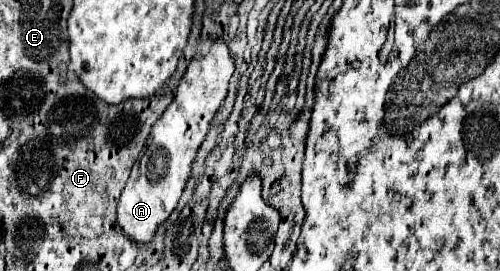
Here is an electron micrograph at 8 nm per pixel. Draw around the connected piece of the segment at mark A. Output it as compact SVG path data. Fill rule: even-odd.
M214 40L210 52L204 58L194 58L190 62L184 78L180 80L174 102L154 124L142 154L134 162L134 168L118 202L118 222L132 242L152 242L158 226L162 226L174 212L190 180L198 148L202 146L210 124L228 94L232 74L234 62L230 58L228 46L222 40Z

